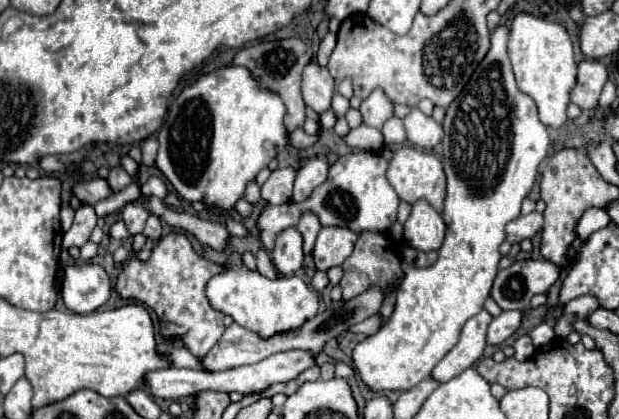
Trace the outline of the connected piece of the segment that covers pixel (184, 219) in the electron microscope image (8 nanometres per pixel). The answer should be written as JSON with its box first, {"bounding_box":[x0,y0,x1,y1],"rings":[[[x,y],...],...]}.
{"bounding_box":[146,196,230,250],"rings":[[[156,196],[146,198],[146,206],[150,208],[152,214],[160,216],[170,226],[184,228],[184,230],[192,232],[200,240],[200,244],[206,244],[206,246],[210,246],[214,250],[224,250],[226,248],[226,240],[228,240],[230,234],[228,234],[228,230],[222,224],[216,224],[216,222],[210,222],[210,220],[202,220],[202,218],[186,214],[186,212],[174,212],[174,210],[166,208],[164,202],[160,198],[156,198]]]}

